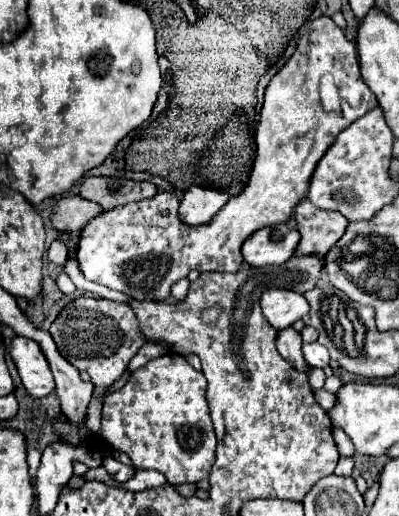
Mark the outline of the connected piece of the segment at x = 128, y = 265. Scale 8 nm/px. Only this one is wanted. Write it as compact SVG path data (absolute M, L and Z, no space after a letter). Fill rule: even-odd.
M318 17L310 25L308 41L306 37L298 43L298 49L294 55L286 61L286 65L270 79L264 95L264 107L260 113L260 121L256 127L256 159L252 165L252 171L248 175L248 181L244 189L238 195L232 195L228 203L212 217L212 223L204 227L188 227L178 217L178 197L172 191L158 191L154 197L126 203L124 207L114 207L110 211L100 213L94 217L82 231L78 241L76 259L80 265L80 271L84 271L84 277L100 283L108 289L120 291L132 299L138 301L166 301L170 297L170 287L188 277L190 271L228 271L236 273L242 265L242 243L258 229L268 225L286 223L292 217L294 207L306 197L306 191L310 187L312 173L318 165L318 159L326 153L326 149L334 143L336 135L348 127L352 121L362 117L364 113L372 111L378 105L376 95L368 89L360 75L358 55L354 43L346 37L346 33L330 19L330 17ZM332 73L336 79L336 85L342 95L342 105L336 111L326 111L320 101L320 79Z

